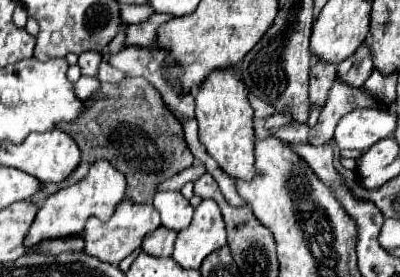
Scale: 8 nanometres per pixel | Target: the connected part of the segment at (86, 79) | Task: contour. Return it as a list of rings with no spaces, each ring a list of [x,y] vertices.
[[[81,76],[75,82],[75,94],[81,96],[81,100],[87,100],[95,90],[99,90],[99,86],[101,86],[99,78],[95,78],[95,76]]]

